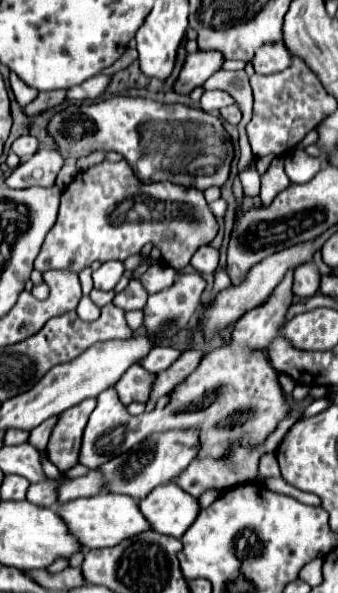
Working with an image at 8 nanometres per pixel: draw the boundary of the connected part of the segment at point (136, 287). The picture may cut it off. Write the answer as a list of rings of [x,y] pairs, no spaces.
[[[129,281],[127,289],[117,293],[113,303],[119,307],[119,309],[125,309],[125,311],[133,311],[133,309],[143,309],[143,305],[147,303],[147,291],[141,287],[139,281]]]

